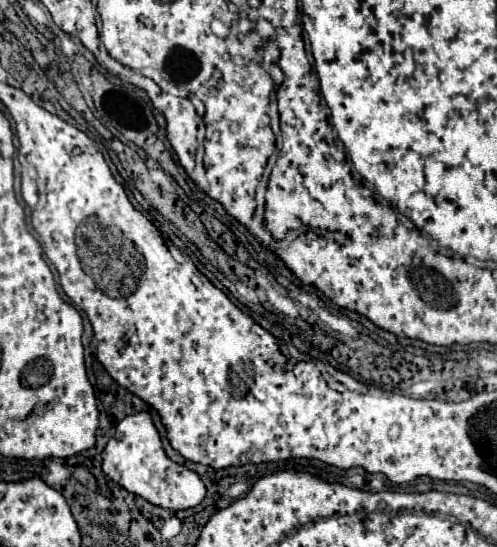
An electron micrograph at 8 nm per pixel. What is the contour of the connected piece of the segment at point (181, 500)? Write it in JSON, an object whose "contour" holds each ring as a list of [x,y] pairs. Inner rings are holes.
{"contour":[[[146,411],[128,415],[118,423],[114,437],[108,441],[108,445],[102,453],[102,459],[104,459],[102,471],[112,481],[122,485],[132,495],[144,497],[152,505],[178,511],[178,509],[196,507],[206,497],[206,487],[204,487],[202,479],[194,471],[186,469],[184,465],[174,463],[166,455],[158,429],[154,427],[150,413],[146,413]]]}

